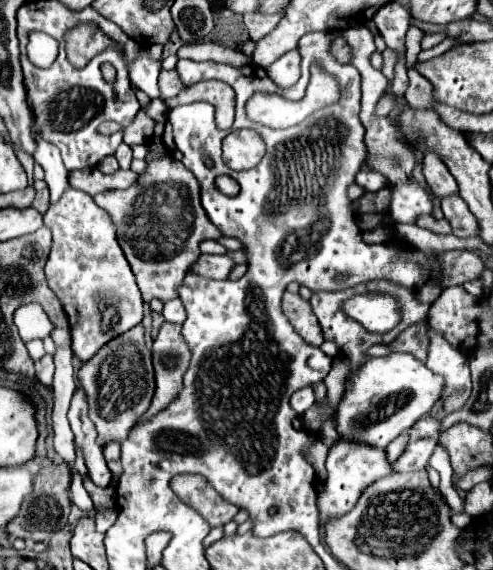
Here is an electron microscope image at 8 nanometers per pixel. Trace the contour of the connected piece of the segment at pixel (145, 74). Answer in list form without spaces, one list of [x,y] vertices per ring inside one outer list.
[[[145,48],[139,50],[139,56],[131,62],[131,68],[129,68],[131,82],[135,74],[135,86],[143,90],[149,98],[159,98],[159,88],[157,88],[159,72],[161,72],[161,62],[149,58],[149,52]]]

